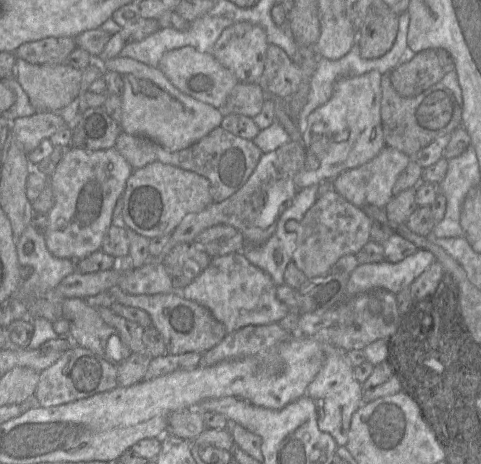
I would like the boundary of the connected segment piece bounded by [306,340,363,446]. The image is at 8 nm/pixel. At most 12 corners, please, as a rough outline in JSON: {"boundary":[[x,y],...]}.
{"boundary":[[323,341],[324,364],[306,395],[319,430],[346,446],[362,387],[341,350]]}

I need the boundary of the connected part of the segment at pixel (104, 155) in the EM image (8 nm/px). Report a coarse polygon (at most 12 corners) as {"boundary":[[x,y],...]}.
{"boundary":[[70,147],[49,181],[44,238],[101,249],[133,170],[116,147]]}

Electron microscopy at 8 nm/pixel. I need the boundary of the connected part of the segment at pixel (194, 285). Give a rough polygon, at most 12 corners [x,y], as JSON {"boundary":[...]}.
{"boundary":[[239,251],[212,258],[180,293],[232,333],[290,312]]}

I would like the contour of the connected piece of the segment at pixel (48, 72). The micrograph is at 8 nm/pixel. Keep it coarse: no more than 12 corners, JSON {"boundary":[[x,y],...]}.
{"boundary":[[17,58],[16,80],[37,112],[79,95],[82,70]]}

